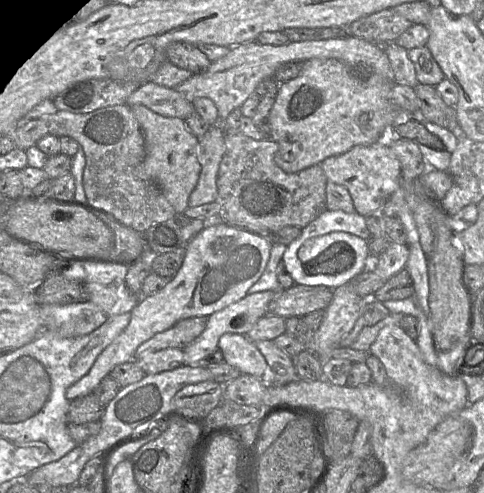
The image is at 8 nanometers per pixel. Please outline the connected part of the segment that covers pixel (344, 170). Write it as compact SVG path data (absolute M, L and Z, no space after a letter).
M380 142L356 145L343 154L326 158L320 164L329 181L348 189L355 212L364 217L381 210L391 195L402 186L400 161L388 145Z

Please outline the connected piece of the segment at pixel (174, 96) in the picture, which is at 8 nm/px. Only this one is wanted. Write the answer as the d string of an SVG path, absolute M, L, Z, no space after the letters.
M147 82L127 99L129 107L143 105L163 117L186 120L196 113L194 104L174 88L166 88Z

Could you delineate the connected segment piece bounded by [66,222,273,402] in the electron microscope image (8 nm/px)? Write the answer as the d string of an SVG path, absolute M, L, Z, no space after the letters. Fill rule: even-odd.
M224 222L206 223L209 224L189 242L185 259L178 273L159 292L140 297L139 302L130 312L131 320L125 330L101 352L90 371L67 389L66 397L70 402L92 393L117 365L133 361L138 347L155 334L163 332L187 318L209 317L213 313L243 299L248 294L249 288L259 280L270 258L273 245L271 241L261 235L233 227Z

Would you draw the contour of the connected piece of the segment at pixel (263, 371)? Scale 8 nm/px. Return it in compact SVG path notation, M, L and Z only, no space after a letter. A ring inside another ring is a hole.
M225 333L218 343L224 361L237 368L242 374L257 378L269 375L269 365L265 357L246 335Z

